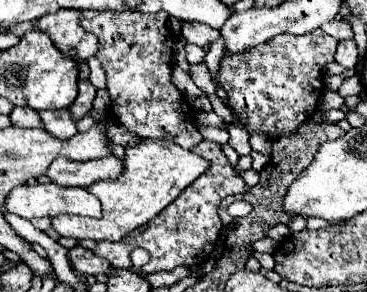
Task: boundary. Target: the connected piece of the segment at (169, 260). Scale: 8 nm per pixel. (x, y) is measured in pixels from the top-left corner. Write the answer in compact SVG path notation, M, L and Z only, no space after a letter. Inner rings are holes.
M203 140L193 148L199 156L207 158L211 162L209 170L195 180L177 200L171 202L171 206L165 208L165 212L159 212L155 220L147 222L147 226L137 228L135 232L129 232L123 240L119 242L99 242L93 252L105 260L111 262L113 268L131 268L131 258L129 254L133 248L141 246L151 254L151 260L141 268L141 274L151 274L151 272L161 272L161 270L173 270L175 266L187 266L187 268L199 268L205 264L217 244L219 232L221 232L221 220L217 216L219 202L229 196L229 194L243 194L247 192L247 184L233 172L229 166L227 156L223 154L223 146L217 142Z

